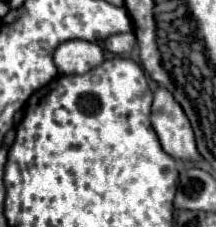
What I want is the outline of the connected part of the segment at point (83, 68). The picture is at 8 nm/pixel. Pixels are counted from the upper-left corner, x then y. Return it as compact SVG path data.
M69 40L55 50L53 60L57 62L59 74L85 74L91 68L101 66L105 54L103 48L95 42Z

